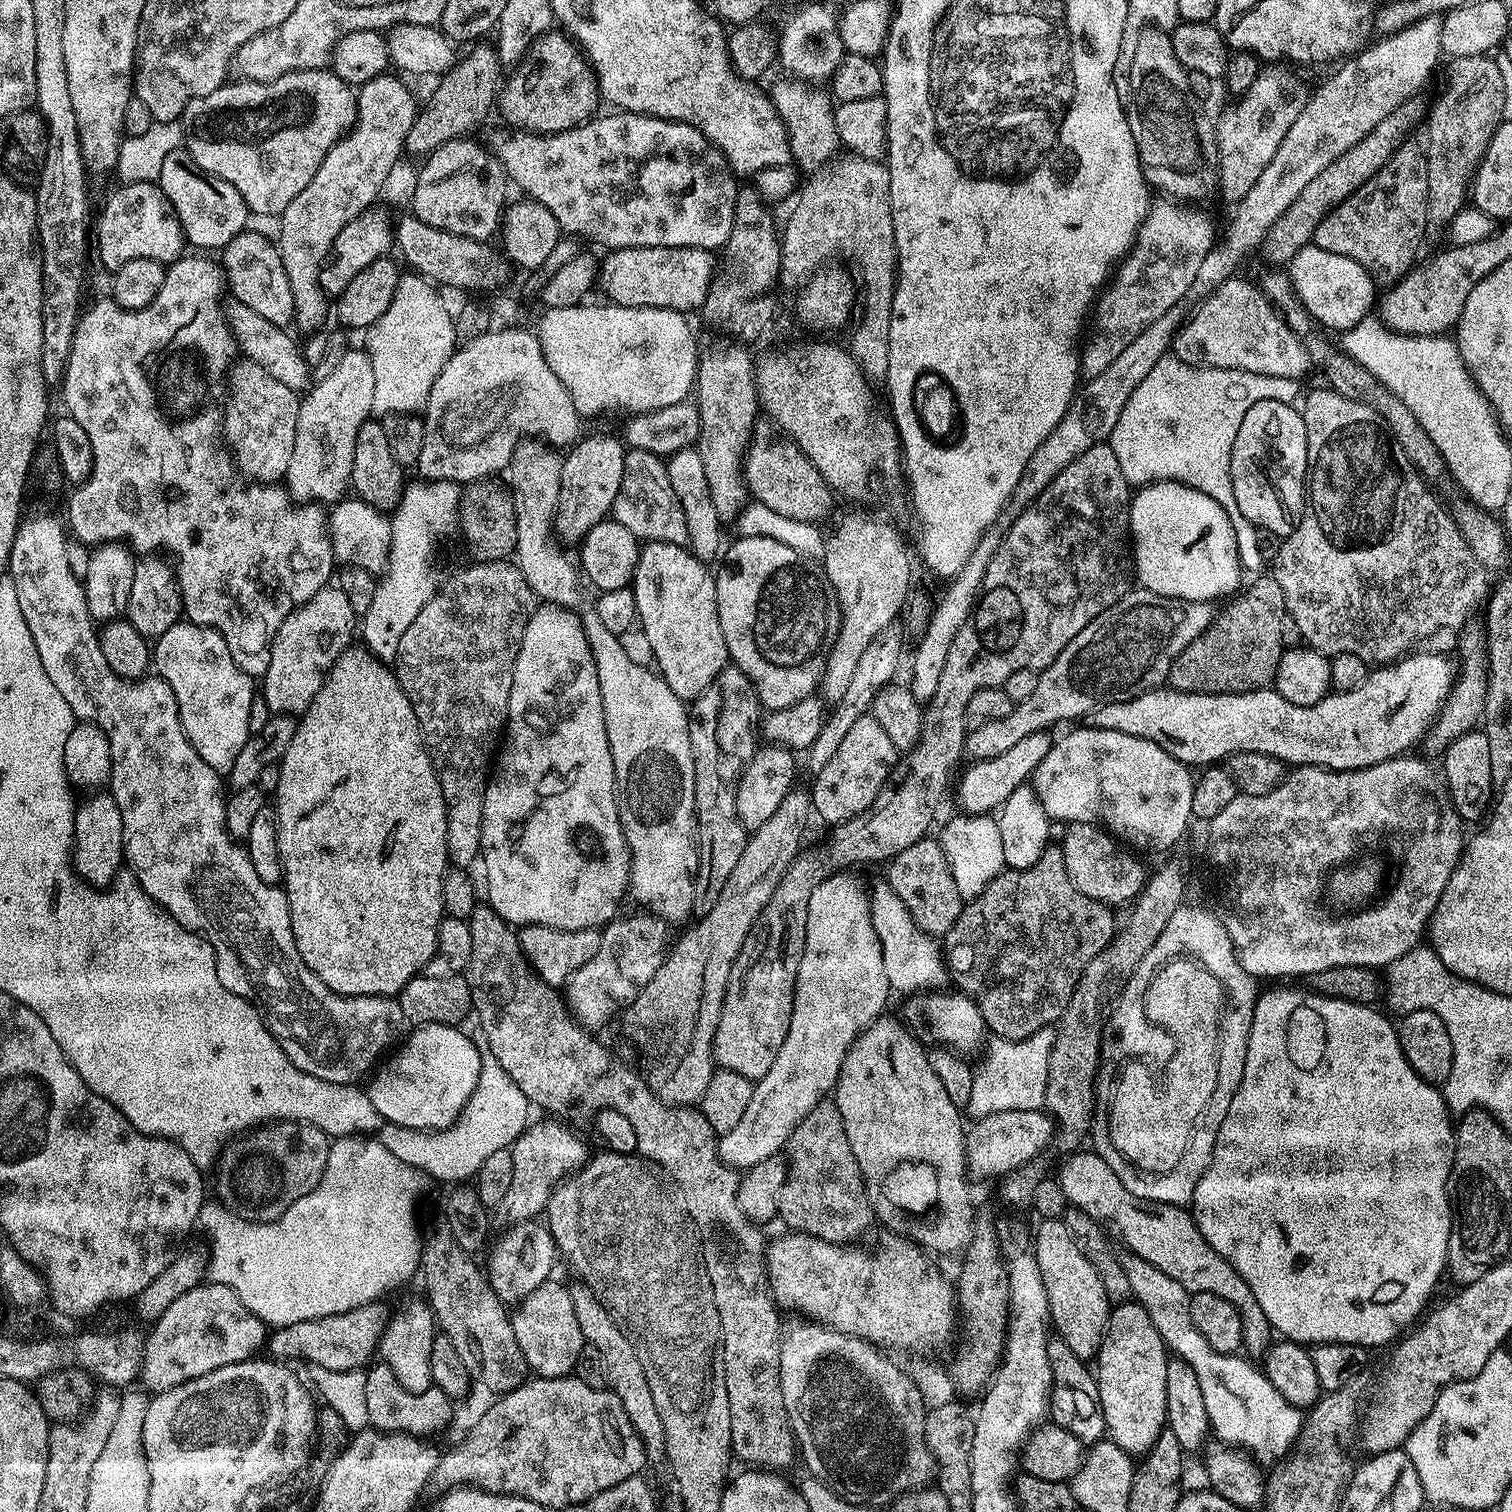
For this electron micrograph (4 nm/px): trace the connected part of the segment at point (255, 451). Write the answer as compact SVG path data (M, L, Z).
M251 362L245 365L241 372L232 376L232 388L236 394L228 404L230 412L226 436L236 447L239 467L249 477L252 475L253 481L280 482L287 477L290 454L294 454L301 397L290 390L290 386L282 386L278 378L270 378L264 368Z

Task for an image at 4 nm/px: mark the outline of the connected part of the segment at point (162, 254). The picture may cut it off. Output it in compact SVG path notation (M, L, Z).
M121 183L119 187L105 202L100 221L94 224L94 252L100 255L101 266L114 274L126 262L134 262L134 258L150 258L165 266L181 259L180 251L186 248L184 231L159 183Z

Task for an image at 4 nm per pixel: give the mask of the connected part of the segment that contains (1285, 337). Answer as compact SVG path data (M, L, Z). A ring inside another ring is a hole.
M1233 278L1218 286L1213 292L1199 301L1200 304L1192 312L1192 317L1185 319L1177 327L1172 337L1170 352L1182 362L1192 364L1196 368L1229 368L1230 370L1246 370L1250 374L1266 374L1274 378L1290 378L1300 380L1308 372L1310 352L1304 349L1301 337L1296 333L1279 311L1274 307L1267 295L1263 296L1254 285L1246 280Z

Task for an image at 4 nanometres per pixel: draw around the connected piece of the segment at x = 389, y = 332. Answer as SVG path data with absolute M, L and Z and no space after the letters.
M403 273L386 313L365 331L364 346L374 369L372 410L375 415L423 411L435 379L455 352L458 339L454 316L437 291L439 289L420 273Z

